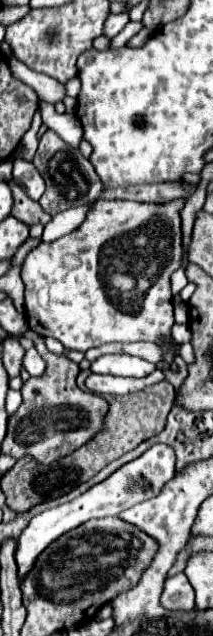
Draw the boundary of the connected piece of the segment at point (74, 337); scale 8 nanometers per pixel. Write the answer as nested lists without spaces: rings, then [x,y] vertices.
[[[177,198],[177,200],[171,200],[171,202],[165,202],[165,204],[141,204],[141,202],[127,202],[127,200],[97,200],[97,202],[93,202],[91,204],[91,208],[89,208],[89,214],[87,214],[87,218],[83,220],[83,224],[77,228],[77,230],[73,230],[71,234],[67,234],[67,236],[61,236],[59,240],[55,240],[55,242],[51,242],[51,244],[39,244],[37,248],[33,248],[31,252],[29,252],[29,256],[25,258],[25,264],[23,264],[23,270],[21,270],[21,276],[23,276],[23,282],[25,282],[25,316],[27,316],[27,322],[29,322],[29,328],[33,328],[33,332],[37,332],[39,336],[43,336],[43,338],[47,338],[47,336],[51,336],[51,338],[55,338],[55,340],[59,340],[67,350],[81,350],[81,352],[87,352],[89,348],[97,348],[97,346],[101,346],[101,344],[107,344],[107,342],[153,342],[153,344],[161,344],[161,340],[171,340],[171,344],[173,344],[173,356],[179,356],[179,344],[175,344],[173,342],[173,338],[171,338],[171,328],[173,328],[173,302],[171,302],[171,284],[169,284],[169,278],[171,278],[171,274],[183,264],[183,244],[181,244],[181,208],[185,206],[185,198]]]

